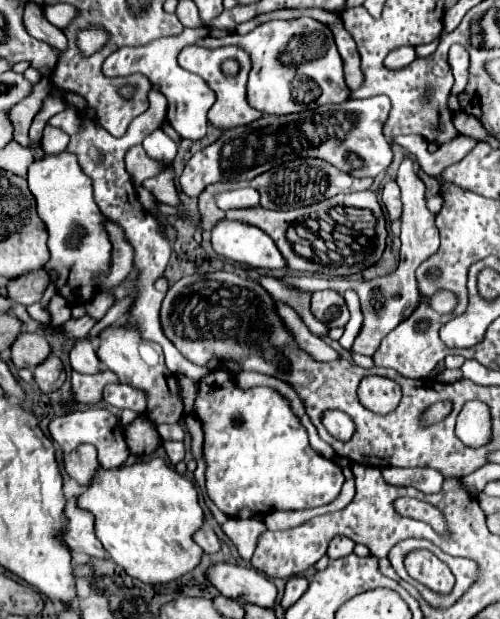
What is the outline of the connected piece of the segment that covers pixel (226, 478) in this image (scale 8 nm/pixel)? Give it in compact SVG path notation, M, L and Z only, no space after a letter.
M214 369L198 383L194 399L194 415L204 425L204 461L206 461L206 489L214 505L232 519L250 519L258 513L296 511L326 505L334 501L342 489L342 469L318 455L310 443L308 433L290 407L290 401L270 387L240 389L234 375L226 369Z

